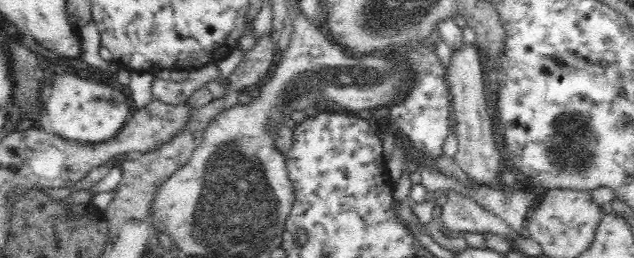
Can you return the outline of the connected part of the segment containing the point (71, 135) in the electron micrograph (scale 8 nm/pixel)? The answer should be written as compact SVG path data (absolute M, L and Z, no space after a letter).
M61 72L53 76L52 85L47 89L44 105L44 123L55 134L67 140L97 144L113 138L120 132L129 114L127 96L121 88L105 82L79 78L75 74Z

